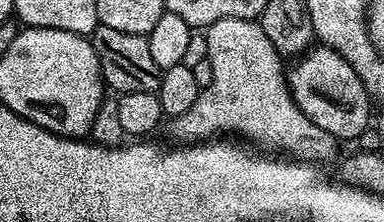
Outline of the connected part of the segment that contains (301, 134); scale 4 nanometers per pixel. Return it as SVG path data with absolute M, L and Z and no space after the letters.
M220 19L206 26L204 34L207 39L206 59L212 63L214 78L208 88L199 92L196 103L192 103L190 110L184 111L184 115L169 122L171 135L179 137L177 140L182 143L202 143L219 135L243 133L247 137L245 138L247 142L259 141L260 144L270 148L267 150L311 163L326 163L322 161L328 160L340 148L340 142L331 133L324 131L324 127L316 127L316 123L312 123L308 115L304 115L304 111L296 107L290 94L288 73L284 65L282 69L283 58L274 49L259 22L248 19Z

